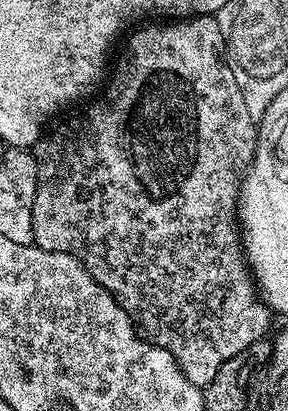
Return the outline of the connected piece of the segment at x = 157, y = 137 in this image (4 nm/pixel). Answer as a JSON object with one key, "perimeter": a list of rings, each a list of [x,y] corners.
{"perimeter":[[[216,16],[173,19],[168,23],[145,23],[134,28],[128,37],[129,42],[126,43],[117,66],[114,69],[112,66],[111,76],[104,86],[105,98],[89,103],[94,105],[86,104],[86,109],[78,117],[63,122],[58,129],[50,128],[38,139],[36,145],[32,146],[33,158],[37,160],[33,244],[38,245],[43,251],[66,253],[79,259],[85,270],[93,276],[95,283],[102,285],[129,312],[140,332],[153,344],[166,349],[175,359],[175,363],[179,363],[183,375],[191,379],[191,383],[204,387],[211,383],[211,379],[215,379],[219,367],[223,367],[227,359],[235,359],[235,355],[247,351],[251,343],[262,340],[268,334],[265,332],[269,329],[271,310],[262,301],[253,274],[249,272],[249,262],[245,260],[243,233],[239,228],[241,182],[257,150],[259,125],[251,111],[247,111],[243,91],[239,91],[239,83],[235,83],[235,75],[225,55],[225,36]]]}

